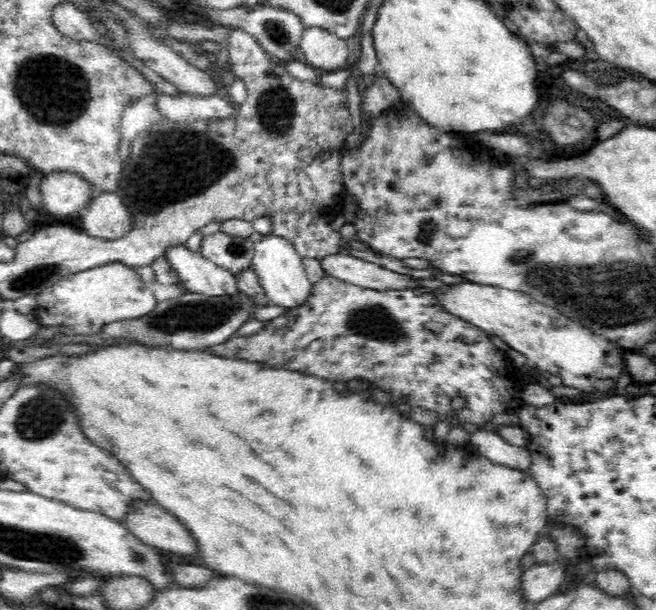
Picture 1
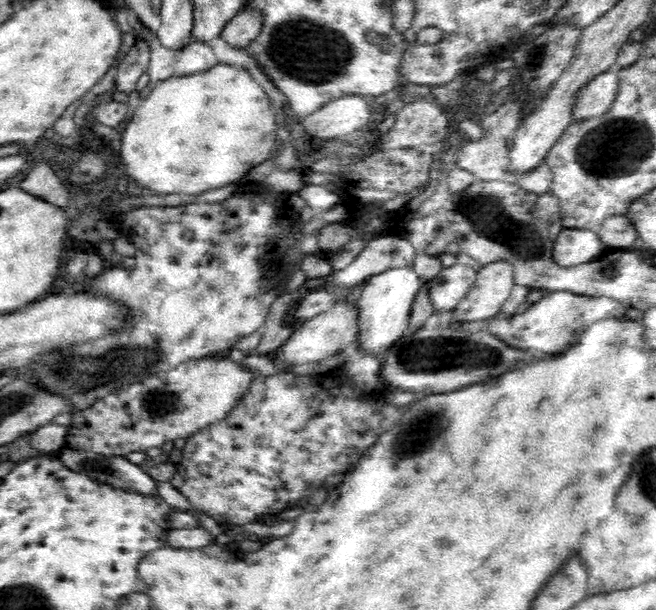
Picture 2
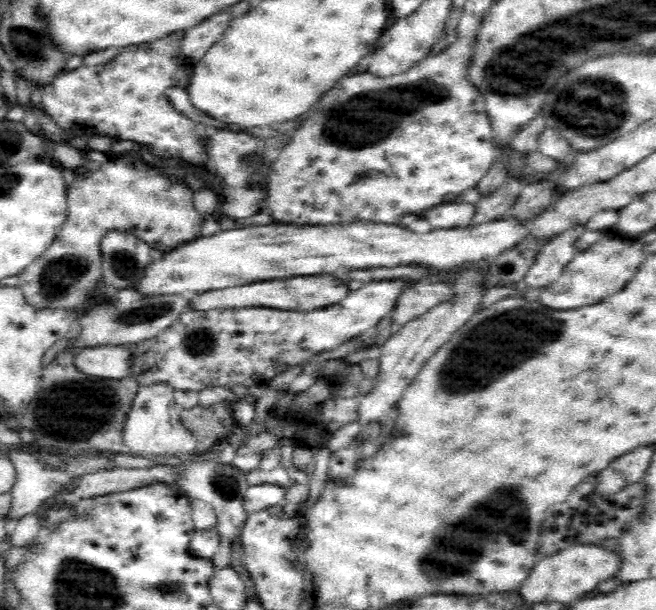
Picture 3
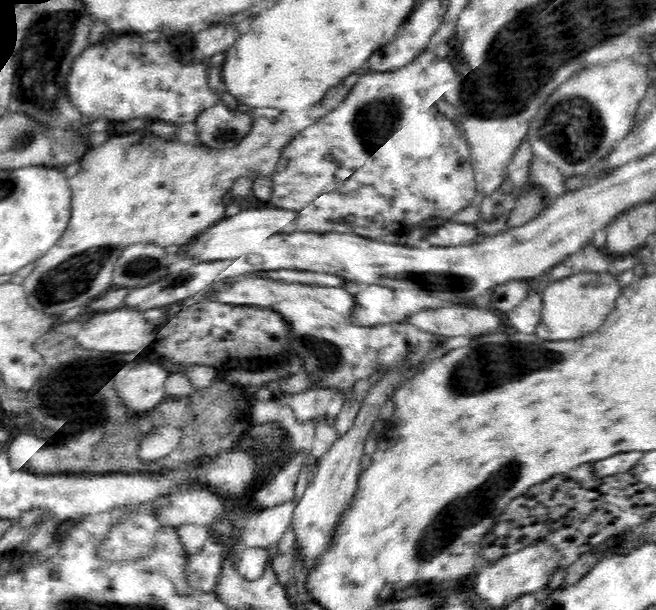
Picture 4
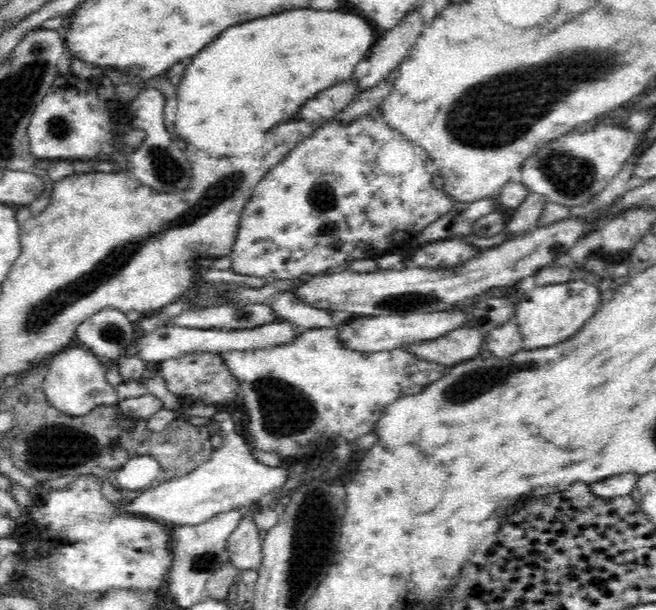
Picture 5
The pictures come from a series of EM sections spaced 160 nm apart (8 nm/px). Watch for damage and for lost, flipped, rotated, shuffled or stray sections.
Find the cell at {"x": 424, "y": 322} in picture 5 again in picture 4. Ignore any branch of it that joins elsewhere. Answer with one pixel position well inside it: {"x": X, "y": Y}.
{"x": 381, "y": 304}

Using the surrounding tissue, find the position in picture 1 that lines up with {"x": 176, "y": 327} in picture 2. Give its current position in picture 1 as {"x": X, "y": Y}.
{"x": 484, "y": 251}

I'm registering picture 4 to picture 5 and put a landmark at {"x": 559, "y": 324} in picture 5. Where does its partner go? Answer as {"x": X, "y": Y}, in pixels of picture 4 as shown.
{"x": 576, "y": 315}

